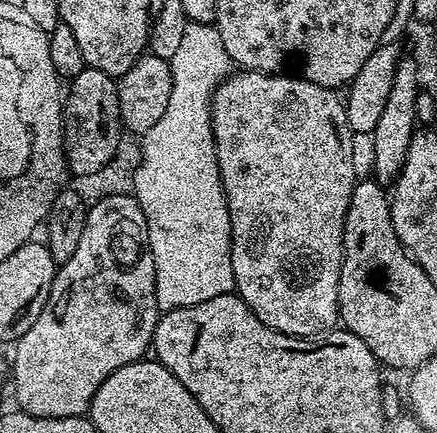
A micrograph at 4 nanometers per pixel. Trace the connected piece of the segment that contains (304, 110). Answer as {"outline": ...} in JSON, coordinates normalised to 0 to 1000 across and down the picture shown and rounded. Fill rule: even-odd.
{"outline":[[[538,164],[517,178],[490,212],[481,233],[494,365],[503,383],[503,411],[513,430],[526,520],[531,522],[531,628],[540,681],[568,704],[577,725],[634,767],[661,776],[725,781],[762,760],[776,746],[773,672],[778,670],[778,624],[783,621],[783,561],[787,559],[787,513],[796,476],[805,467],[805,439],[815,423],[810,406],[810,323],[812,307],[801,300],[796,263],[785,224],[767,206],[723,199],[670,171],[629,171],[622,166]]]}

